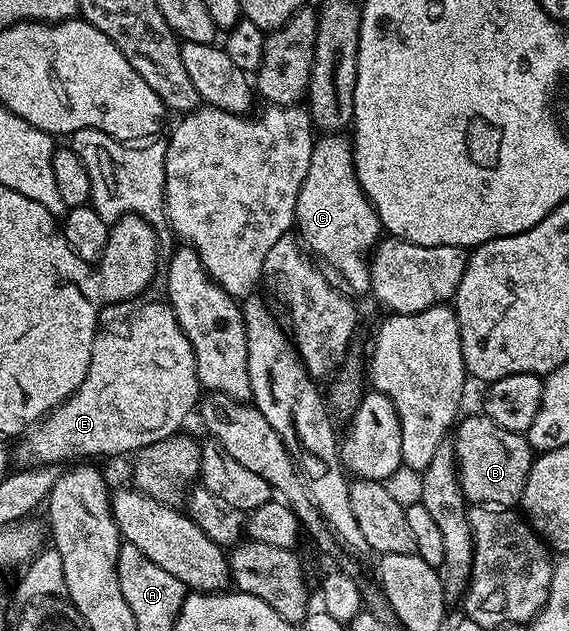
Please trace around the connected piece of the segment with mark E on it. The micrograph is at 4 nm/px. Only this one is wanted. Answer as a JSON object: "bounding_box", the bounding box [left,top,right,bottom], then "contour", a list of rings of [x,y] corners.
{"bounding_box":[18,302,200,465],"contour":[[[161,302],[148,303],[140,308],[130,320],[125,320],[127,323],[123,331],[102,329],[95,334],[92,361],[88,361],[88,377],[80,381],[80,389],[73,391],[65,403],[54,408],[21,436],[22,444],[19,445],[18,451],[27,459],[27,464],[62,465],[65,459],[74,459],[77,455],[129,456],[183,430],[182,422],[189,417],[190,410],[195,410],[199,402],[200,384],[194,350],[188,337],[184,337],[178,327],[169,302]]]}

